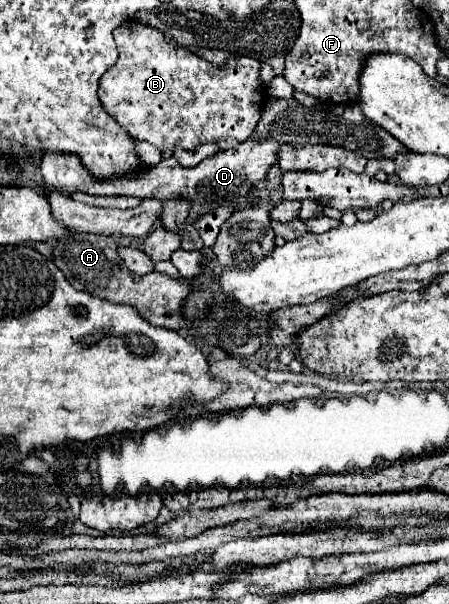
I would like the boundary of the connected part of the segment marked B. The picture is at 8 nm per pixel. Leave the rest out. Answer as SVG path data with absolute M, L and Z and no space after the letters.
M125 21L113 31L119 59L99 81L99 99L107 113L129 131L131 137L143 139L157 149L197 149L199 145L213 143L219 149L237 149L257 127L265 89L259 83L259 61L251 57L229 59L217 67L187 49L175 49L165 41L165 35L137 21Z

